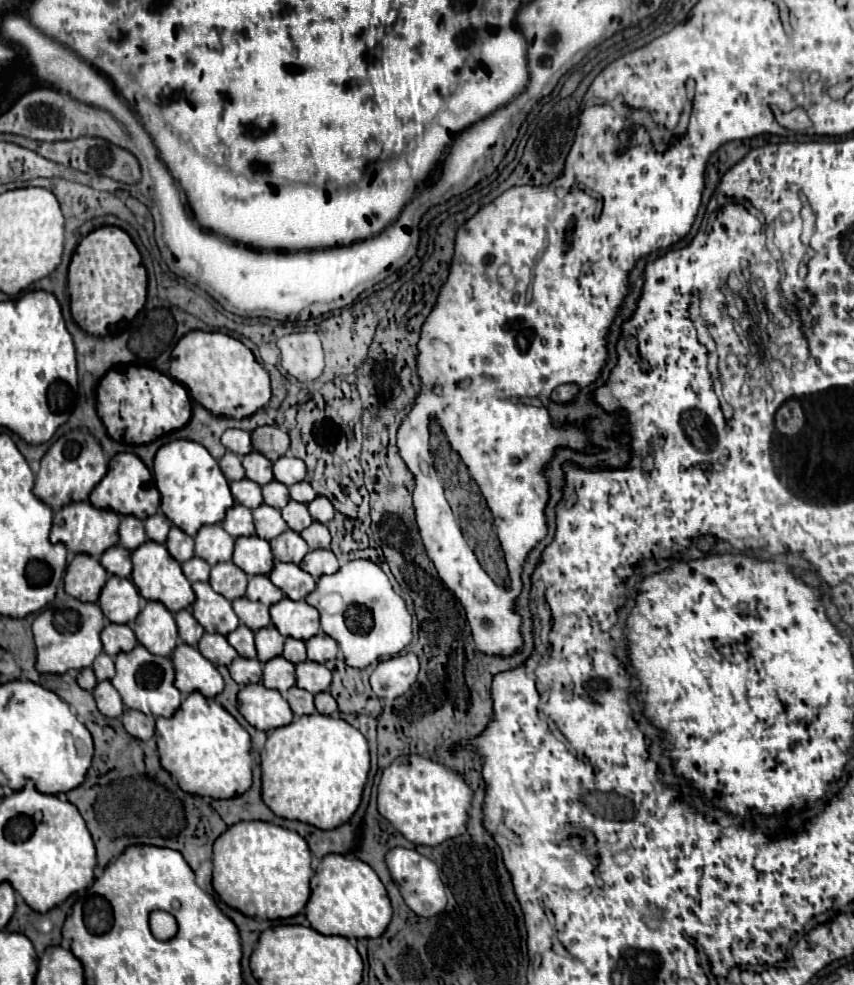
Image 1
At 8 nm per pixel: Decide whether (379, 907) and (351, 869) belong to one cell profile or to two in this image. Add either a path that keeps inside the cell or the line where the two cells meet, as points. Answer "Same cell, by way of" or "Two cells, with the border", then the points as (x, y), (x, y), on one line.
Same cell, by way of (375, 896)

